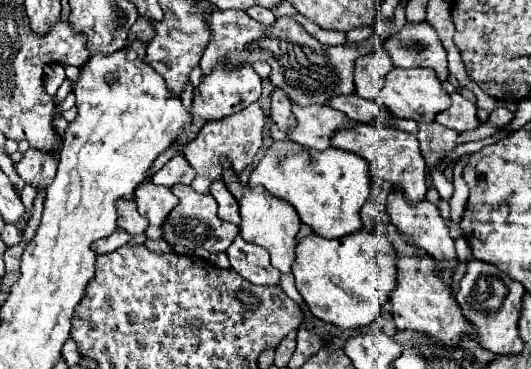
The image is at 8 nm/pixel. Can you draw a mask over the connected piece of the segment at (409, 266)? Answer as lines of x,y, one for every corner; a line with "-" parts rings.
379,221
375,225
375,233
385,235
397,253
397,265
395,265
397,267
397,287
389,295
391,313
393,313
397,329
423,331
423,333
443,341
447,345
447,349
451,349
451,345
455,345
455,337
469,335
473,331
473,325
467,323
467,319
463,317
463,313
457,307
457,301
455,301
451,289
435,273
435,263
429,257
423,257
423,253
419,253
419,249
411,247
405,241
405,237
391,223

